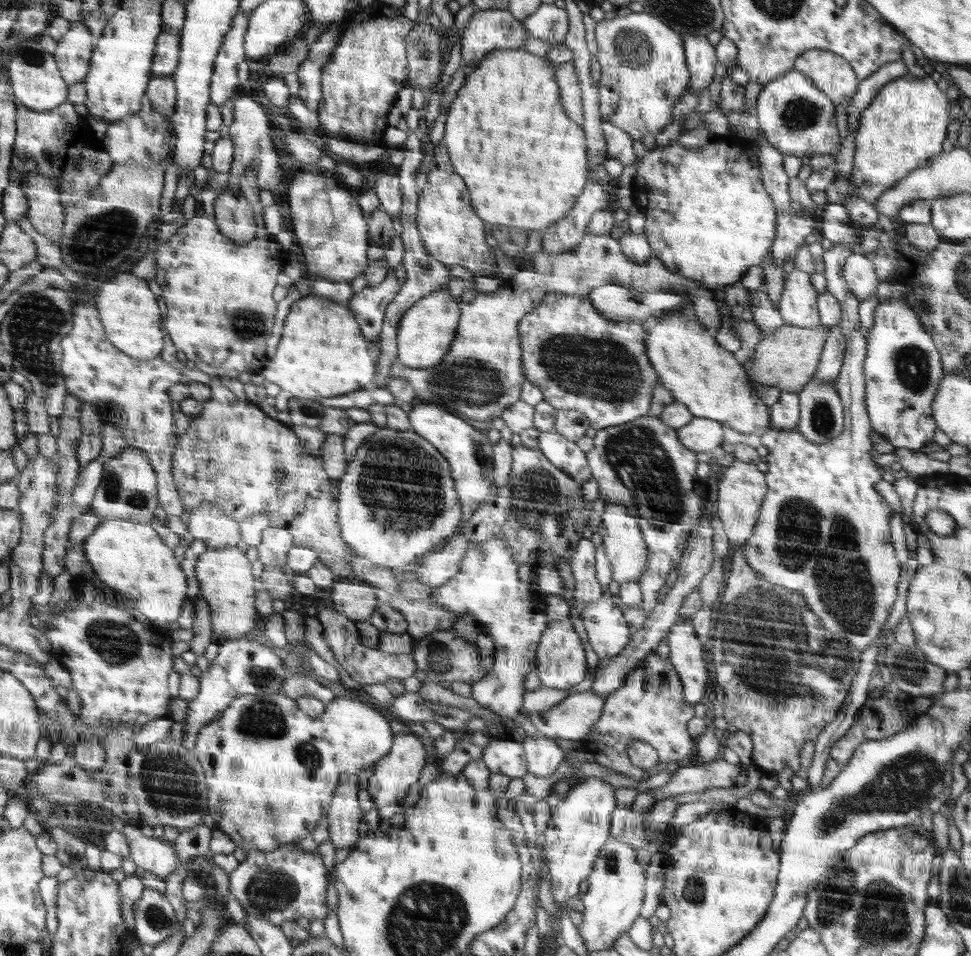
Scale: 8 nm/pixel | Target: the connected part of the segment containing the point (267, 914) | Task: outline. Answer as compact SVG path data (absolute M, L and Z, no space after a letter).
M299 842L283 844L275 851L247 851L246 859L229 874L229 892L240 902L245 914L262 916L278 926L298 918L324 920L328 914L324 862L318 850L307 853Z

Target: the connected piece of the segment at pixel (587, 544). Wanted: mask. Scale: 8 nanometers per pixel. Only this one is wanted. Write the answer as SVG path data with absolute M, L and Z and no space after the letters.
M582 537L569 562L575 580L573 605L580 616L588 603L603 595L602 586L596 577L595 554L596 546L592 540Z

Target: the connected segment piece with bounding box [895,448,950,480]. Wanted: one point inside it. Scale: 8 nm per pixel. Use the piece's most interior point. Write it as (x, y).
(918, 465)

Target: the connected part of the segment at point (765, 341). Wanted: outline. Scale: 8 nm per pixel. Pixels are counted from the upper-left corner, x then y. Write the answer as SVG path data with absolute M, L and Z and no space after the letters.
M823 324L810 328L784 325L770 336L763 337L756 345L751 360L743 363L752 386L757 389L758 385L768 385L779 388L780 391L795 393L802 390L811 382L819 368L828 332L829 328Z

